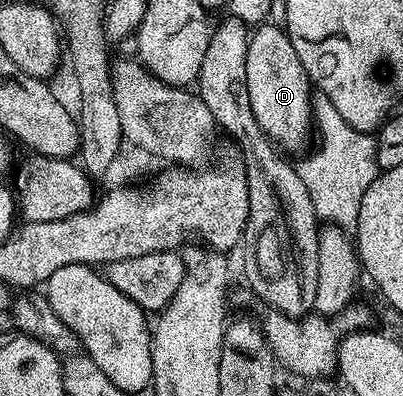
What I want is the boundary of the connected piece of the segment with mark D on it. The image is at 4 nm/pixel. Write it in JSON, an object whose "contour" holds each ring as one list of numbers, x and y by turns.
{"contour":[[266,21,250,33,247,62,248,99,257,123,281,150,300,148,312,131,312,86,291,39,278,24]]}

